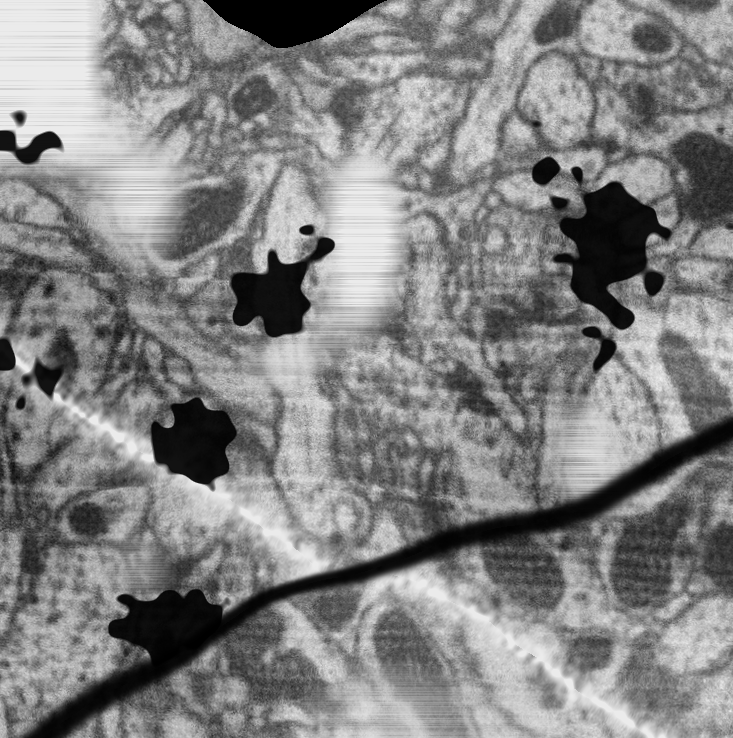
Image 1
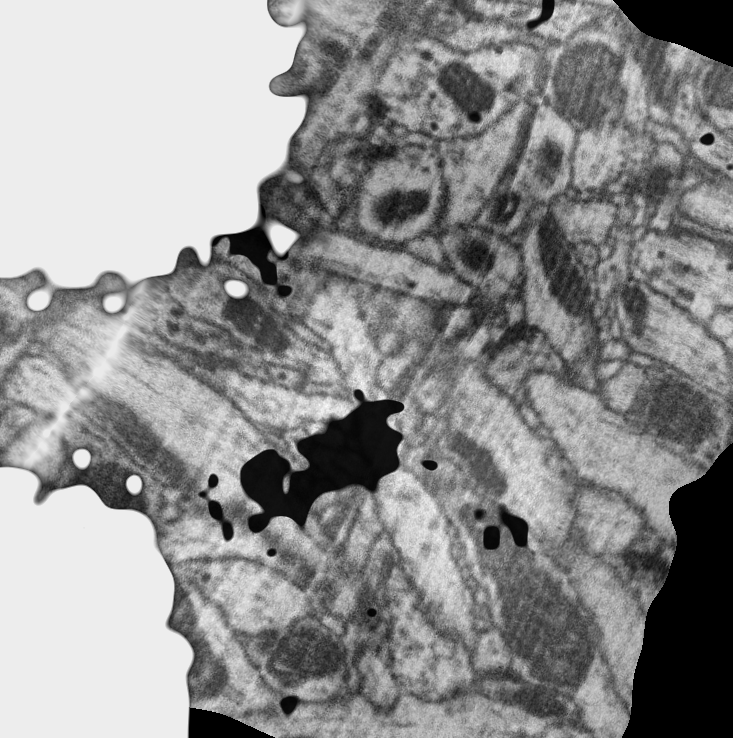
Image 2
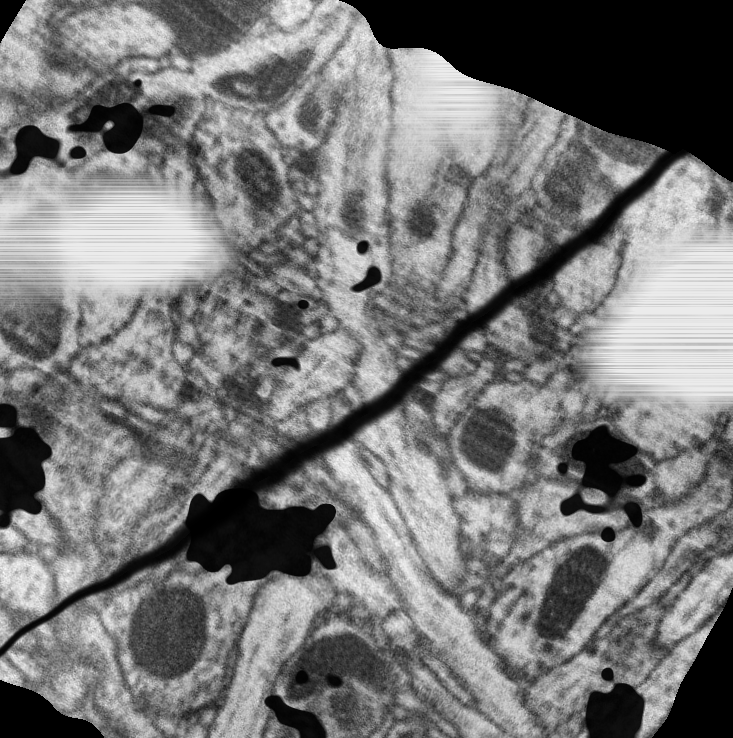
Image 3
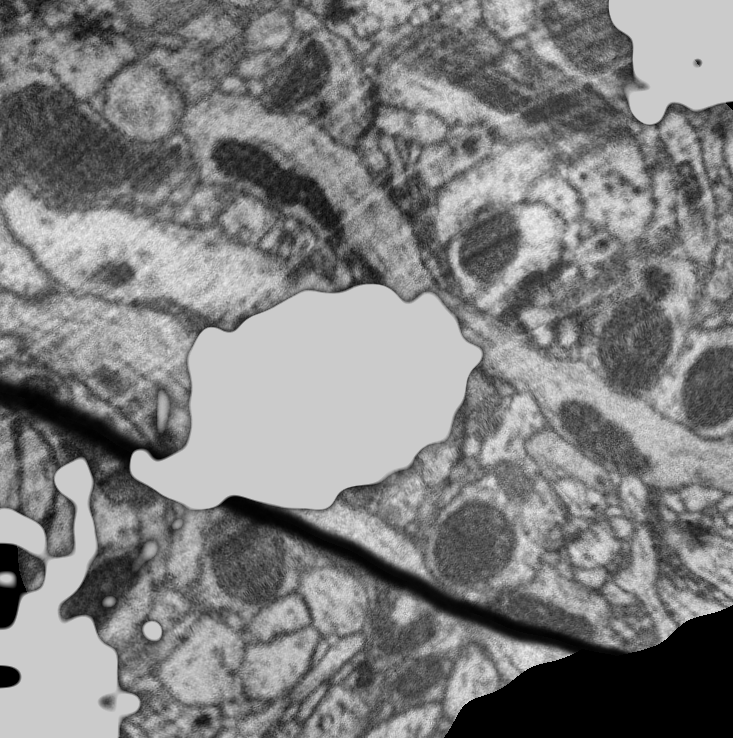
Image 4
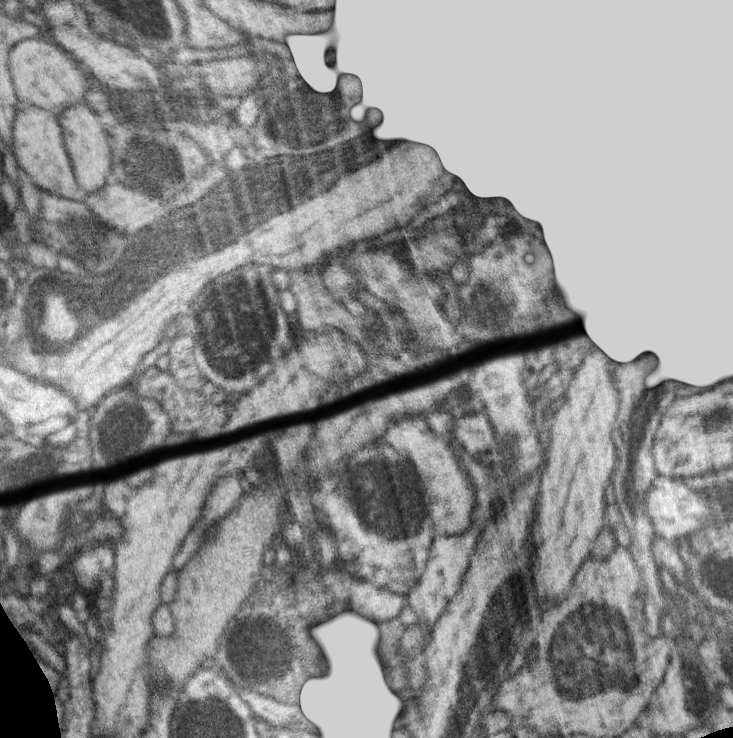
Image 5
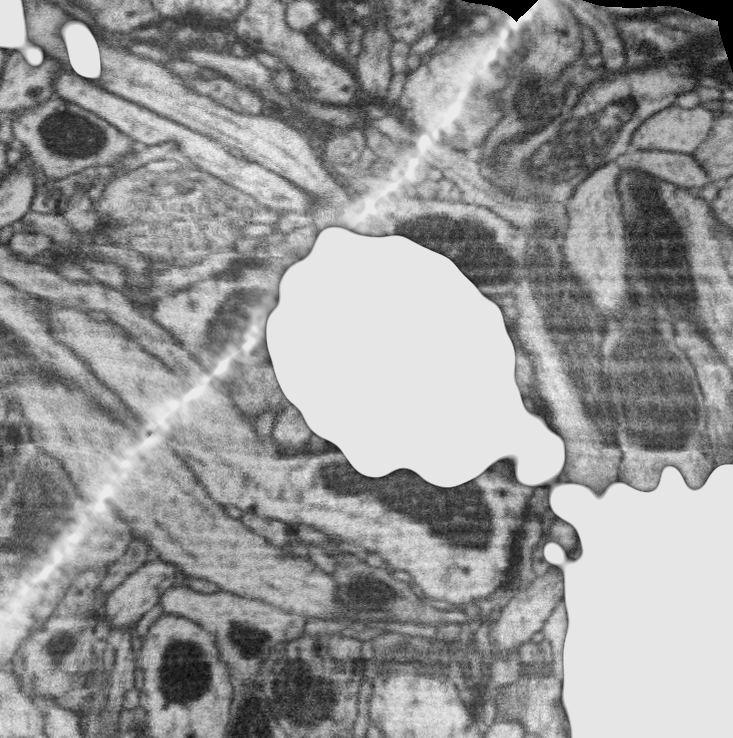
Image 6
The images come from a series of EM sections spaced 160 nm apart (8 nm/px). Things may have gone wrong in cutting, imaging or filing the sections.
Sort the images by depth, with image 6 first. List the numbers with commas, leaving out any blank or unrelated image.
6, 5, 4, 2, 3, 1

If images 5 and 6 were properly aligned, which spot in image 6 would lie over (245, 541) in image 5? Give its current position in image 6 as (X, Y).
(245, 208)

